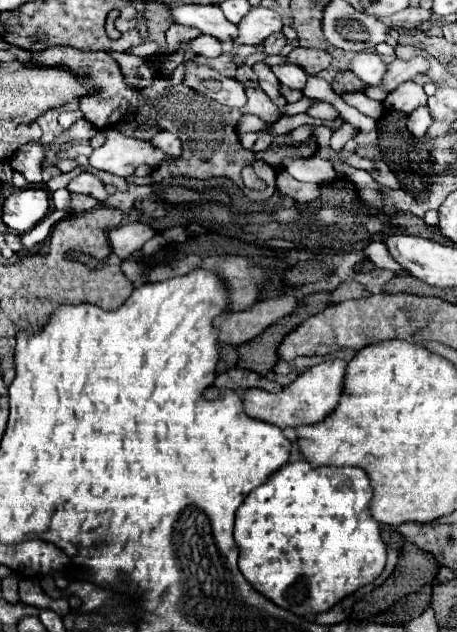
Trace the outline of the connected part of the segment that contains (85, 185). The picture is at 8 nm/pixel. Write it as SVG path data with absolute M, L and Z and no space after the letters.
M78 173L78 175L68 183L68 191L70 191L72 195L76 195L76 193L92 195L92 197L98 199L98 201L104 201L106 195L108 195L106 189L104 189L104 183L102 183L98 177L90 175L90 173Z

